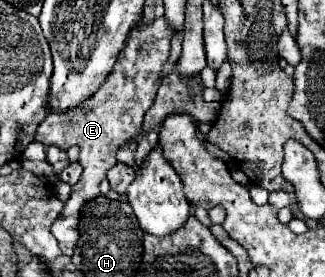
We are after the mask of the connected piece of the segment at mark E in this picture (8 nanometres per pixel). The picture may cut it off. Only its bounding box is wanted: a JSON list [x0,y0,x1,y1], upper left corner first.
[34,18,170,256]

